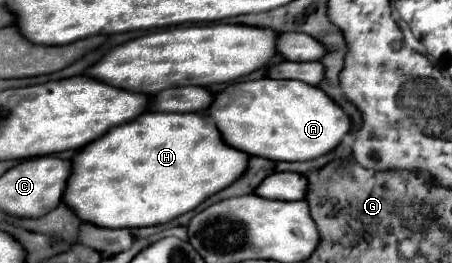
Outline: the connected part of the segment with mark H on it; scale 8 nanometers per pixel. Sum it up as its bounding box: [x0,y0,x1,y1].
[63,112,249,228]

